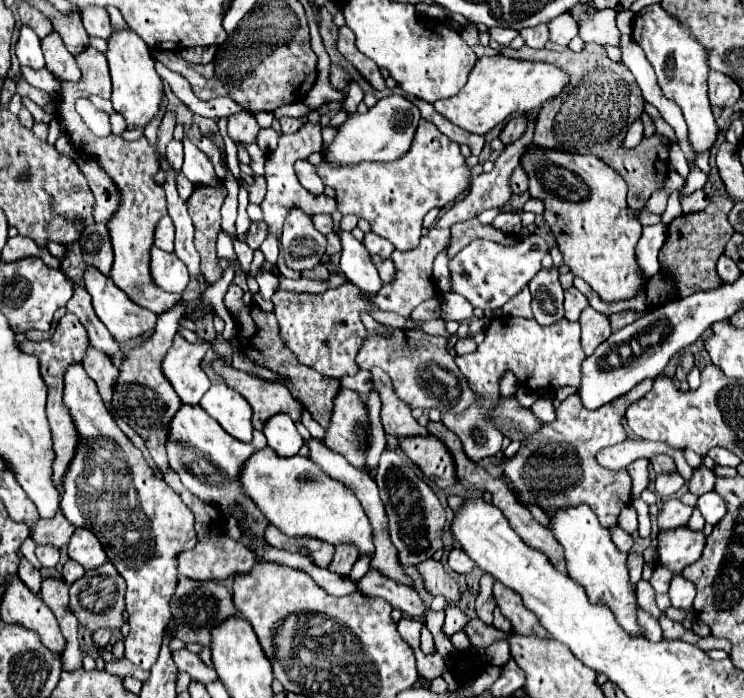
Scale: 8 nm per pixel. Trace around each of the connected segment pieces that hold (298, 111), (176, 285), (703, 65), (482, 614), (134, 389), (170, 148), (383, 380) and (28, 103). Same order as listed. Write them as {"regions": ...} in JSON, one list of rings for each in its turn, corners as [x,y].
{"regions":[[[[302,101],[297,103],[291,103],[277,108],[273,113],[276,119],[280,119],[283,116],[289,116],[292,118],[299,118],[301,116],[307,116],[308,113],[315,108],[310,108],[304,105]]],[[[151,247],[151,277],[153,283],[167,293],[181,293],[189,283],[189,271],[175,253],[165,253]]],[[[659,3],[645,7],[635,15],[633,39],[641,45],[641,49],[645,51],[645,57],[653,65],[663,95],[673,99],[681,107],[689,127],[689,141],[693,149],[701,153],[707,147],[711,147],[715,143],[717,123],[711,113],[711,105],[707,97],[707,73],[709,73],[707,49],[699,45],[695,39],[691,39],[689,31],[681,27],[675,17],[663,11]]],[[[485,573],[485,575],[481,577],[481,587],[479,587],[477,603],[475,603],[477,617],[479,617],[485,625],[491,625],[491,623],[493,623],[493,609],[495,609],[495,599],[493,599],[493,593],[491,593],[493,583],[495,583],[493,575]]],[[[179,303],[175,309],[169,309],[169,311],[161,313],[157,317],[157,325],[155,325],[153,337],[149,341],[141,343],[139,347],[129,349],[127,353],[123,353],[123,363],[119,367],[119,377],[115,381],[113,397],[111,397],[113,411],[121,419],[125,419],[129,423],[129,427],[135,429],[145,439],[145,445],[147,445],[147,449],[149,449],[155,465],[163,471],[163,475],[169,475],[171,473],[171,469],[167,465],[165,437],[167,437],[167,427],[169,427],[171,417],[181,407],[181,399],[177,397],[177,393],[169,385],[169,381],[163,377],[163,373],[161,373],[161,361],[163,361],[167,349],[173,343],[173,335],[177,331],[179,319],[183,317],[185,309],[187,309],[187,305],[185,303]]],[[[171,141],[167,145],[165,157],[167,157],[167,161],[171,163],[173,169],[181,169],[181,165],[183,165],[183,145],[179,141]]],[[[373,367],[371,375],[373,375],[373,389],[379,393],[379,399],[381,399],[381,423],[385,433],[395,437],[427,435],[427,429],[413,419],[411,409],[401,399],[395,397],[395,391],[387,373],[381,371],[379,367]]],[[[23,97],[22,99],[23,99],[23,106],[29,109],[32,116],[34,117],[35,123],[43,122],[49,124],[49,122],[55,118],[55,115],[46,113],[45,111],[42,110],[41,107],[33,103],[33,101],[31,101],[28,97]]]]}

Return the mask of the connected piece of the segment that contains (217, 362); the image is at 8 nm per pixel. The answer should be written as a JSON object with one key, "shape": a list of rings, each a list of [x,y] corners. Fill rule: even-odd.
{"shape":[[[221,357],[213,359],[211,367],[229,387],[233,387],[237,393],[241,393],[247,399],[247,403],[253,409],[251,421],[253,421],[253,427],[257,431],[261,431],[263,423],[279,411],[289,413],[293,421],[299,419],[301,405],[293,399],[293,395],[289,393],[289,389],[285,385],[263,381],[263,379],[253,377],[249,373],[237,371]]]}

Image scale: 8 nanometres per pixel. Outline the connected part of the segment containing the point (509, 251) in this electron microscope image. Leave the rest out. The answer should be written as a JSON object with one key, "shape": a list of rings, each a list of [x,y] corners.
{"shape":[[[531,233],[527,237],[521,237],[519,243],[513,247],[503,247],[501,243],[487,241],[487,239],[475,239],[465,249],[461,249],[453,259],[449,259],[449,271],[451,271],[451,291],[467,297],[473,307],[479,309],[501,309],[511,297],[515,297],[531,277],[541,269],[541,259],[549,251],[545,239]]]}

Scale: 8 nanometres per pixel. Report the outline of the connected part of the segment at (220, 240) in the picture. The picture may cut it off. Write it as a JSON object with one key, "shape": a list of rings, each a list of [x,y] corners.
{"shape":[[[219,231],[219,235],[217,235],[217,253],[219,253],[219,257],[229,257],[231,261],[237,259],[235,251],[233,251],[233,241],[235,239],[237,239],[235,235],[229,235],[227,231]]]}

